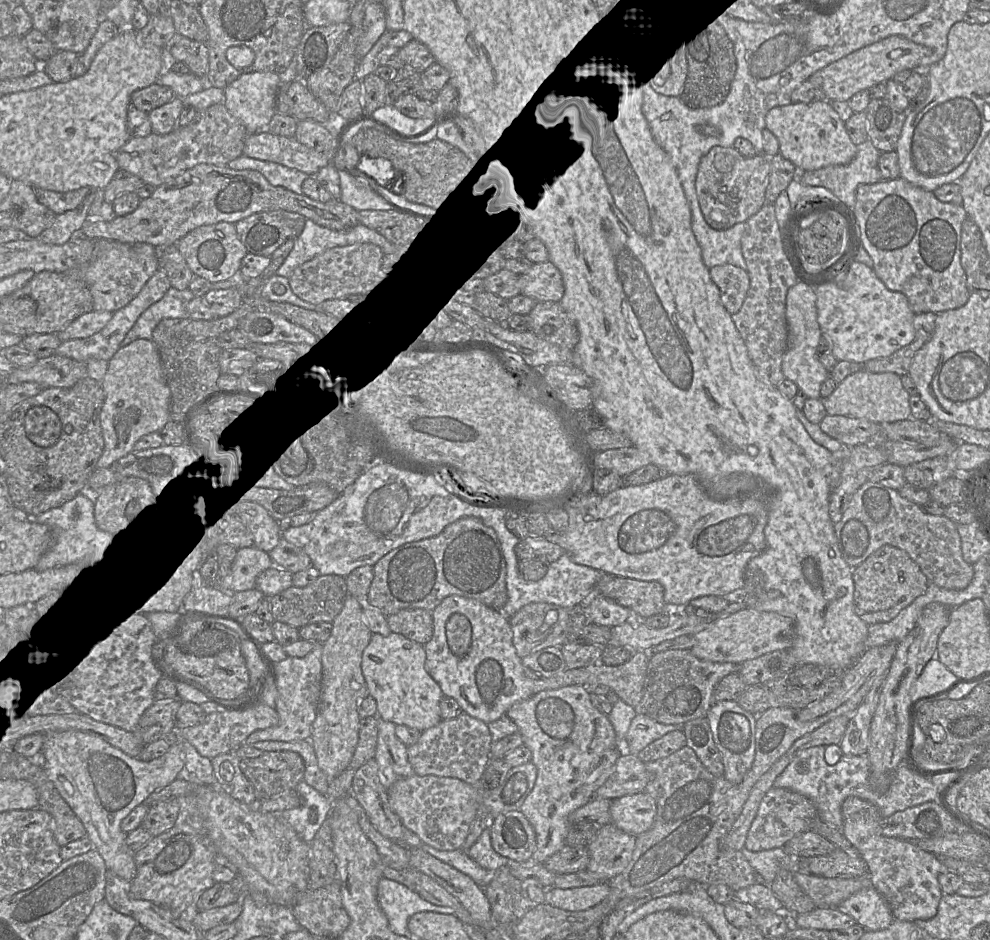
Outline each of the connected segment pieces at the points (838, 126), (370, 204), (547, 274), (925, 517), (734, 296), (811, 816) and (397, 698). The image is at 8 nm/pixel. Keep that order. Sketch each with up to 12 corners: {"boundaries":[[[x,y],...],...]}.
{"boundaries":[[[826,99],[776,106],[765,124],[799,171],[857,153]],[[336,168],[340,200],[357,211],[392,210],[366,178]],[[550,261],[519,275],[520,293],[560,302],[564,282]],[[866,481],[834,527],[857,567],[906,552],[929,582],[973,579],[957,524]],[[725,263],[709,268],[729,314],[747,295],[747,271]],[[772,787],[759,805],[744,848],[783,848],[811,830],[808,798]],[[374,633],[361,670],[377,717],[420,732],[441,720],[424,646]]]}

